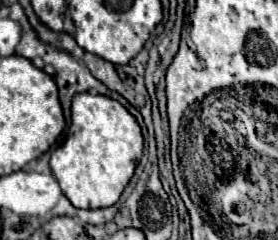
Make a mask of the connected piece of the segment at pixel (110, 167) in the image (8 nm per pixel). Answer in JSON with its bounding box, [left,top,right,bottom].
[51,94,143,208]

